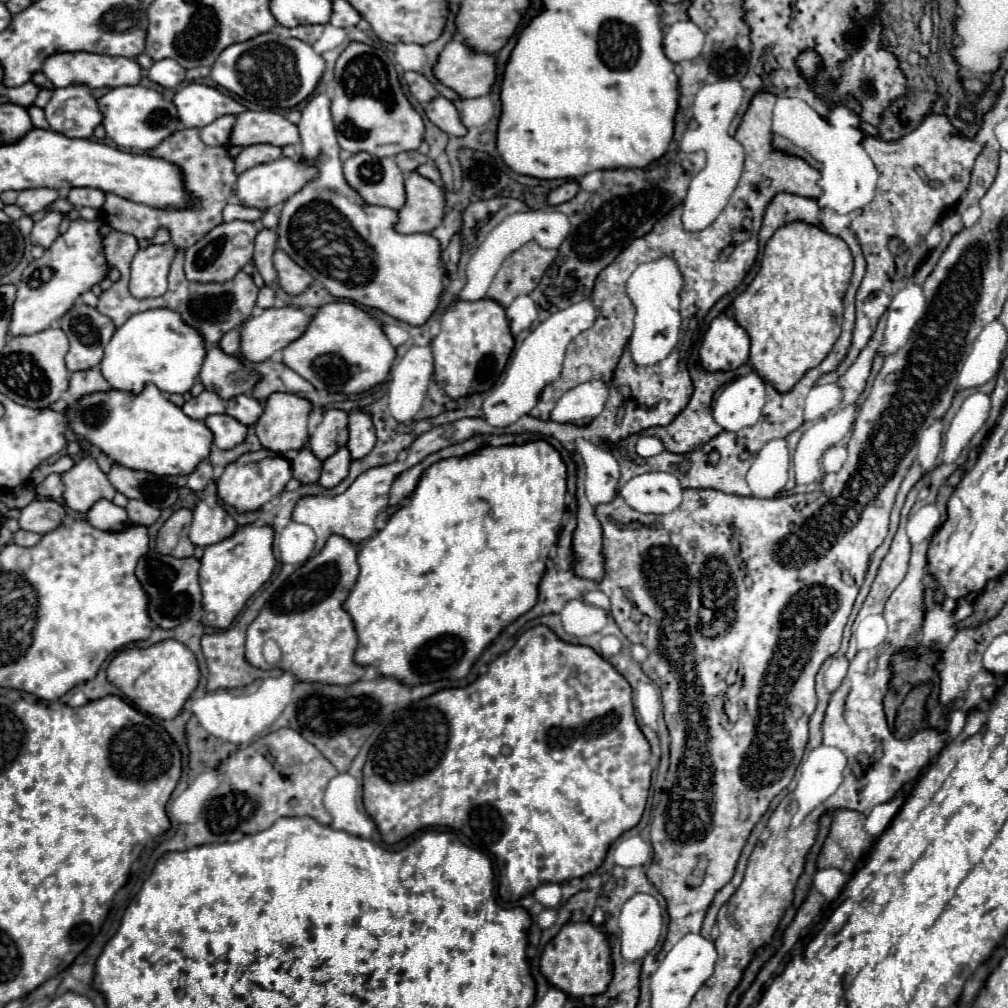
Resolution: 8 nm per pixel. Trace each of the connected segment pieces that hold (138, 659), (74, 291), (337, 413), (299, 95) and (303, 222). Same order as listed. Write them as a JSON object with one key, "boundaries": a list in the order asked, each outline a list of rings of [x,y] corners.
{"boundaries":[[[[166,639],[150,647],[130,647],[114,655],[108,669],[108,681],[116,685],[140,711],[162,719],[176,717],[186,699],[198,685],[200,669],[194,653],[176,639]]],[[[102,219],[70,221],[68,231],[60,235],[44,251],[40,259],[34,259],[22,271],[16,301],[12,307],[12,321],[8,331],[10,337],[32,335],[54,325],[54,321],[58,321],[74,305],[78,295],[82,295],[84,291],[88,291],[92,285],[100,283],[106,277],[106,259],[102,255],[102,249],[100,249],[102,239],[98,235],[100,225],[102,225]]],[[[342,409],[324,411],[322,423],[310,437],[310,449],[318,459],[328,459],[348,441],[348,413]]],[[[262,33],[244,43],[226,47],[212,65],[210,77],[220,87],[238,97],[244,97],[250,103],[262,105],[264,109],[272,111],[288,111],[296,109],[316,91],[324,69],[326,61],[312,49],[310,43],[292,37],[286,39],[278,33]]],[[[314,95],[302,109],[302,119],[298,123],[300,133],[300,161],[308,167],[318,169],[318,177],[306,183],[298,193],[284,201],[278,223],[278,247],[294,259],[302,269],[306,269],[318,283],[324,285],[330,295],[338,299],[348,299],[366,309],[378,309],[390,317],[396,317],[410,325],[422,325],[438,307],[440,293],[444,289],[442,277],[444,267],[440,265],[440,243],[428,233],[400,235],[394,231],[396,211],[386,207],[374,207],[368,203],[356,203],[354,189],[346,183],[340,147],[336,141],[336,131],[330,115],[330,101],[326,95]]]]}

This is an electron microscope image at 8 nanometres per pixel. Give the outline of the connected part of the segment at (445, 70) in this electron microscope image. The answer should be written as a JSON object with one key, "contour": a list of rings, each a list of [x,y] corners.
{"contour":[[[452,39],[438,55],[438,61],[432,73],[444,87],[450,87],[452,91],[456,91],[460,99],[474,99],[490,93],[492,83],[496,79],[496,59],[494,55],[486,55],[486,53],[478,55],[474,49],[466,47],[460,39]]]}

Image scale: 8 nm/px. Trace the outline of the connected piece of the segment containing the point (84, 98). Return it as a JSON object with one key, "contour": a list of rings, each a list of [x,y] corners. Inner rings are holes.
{"contour":[[[84,85],[54,89],[52,99],[44,107],[50,129],[66,137],[90,137],[94,127],[102,121],[96,107],[92,91]],[[72,121],[74,127],[68,129],[66,123]]]}

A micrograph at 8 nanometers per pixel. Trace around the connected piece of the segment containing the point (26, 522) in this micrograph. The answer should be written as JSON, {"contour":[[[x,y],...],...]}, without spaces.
{"contour":[[[36,499],[32,503],[28,503],[18,517],[20,529],[24,531],[34,531],[34,533],[48,533],[54,531],[56,527],[60,527],[60,523],[64,521],[64,507],[52,499]]]}

